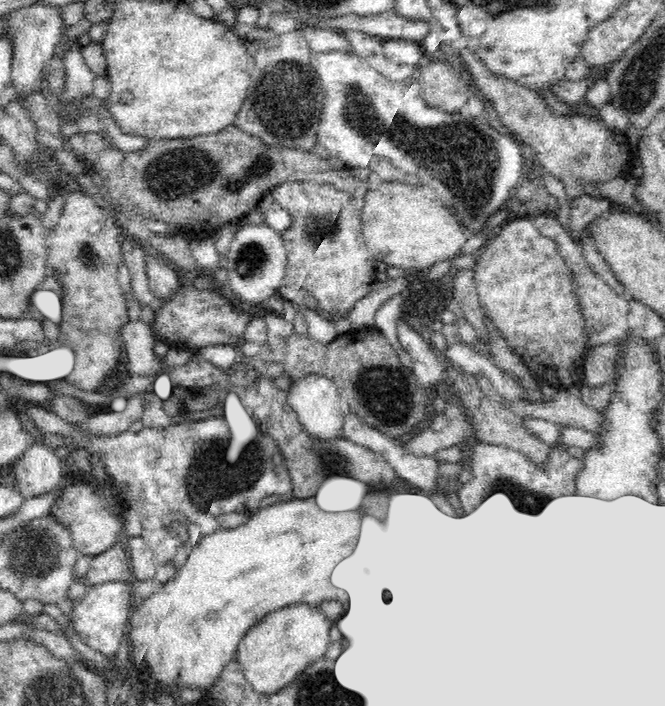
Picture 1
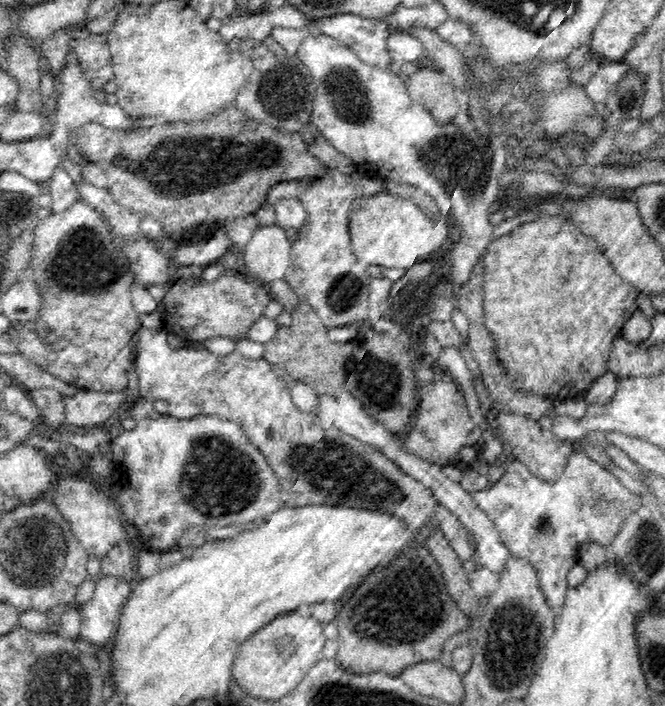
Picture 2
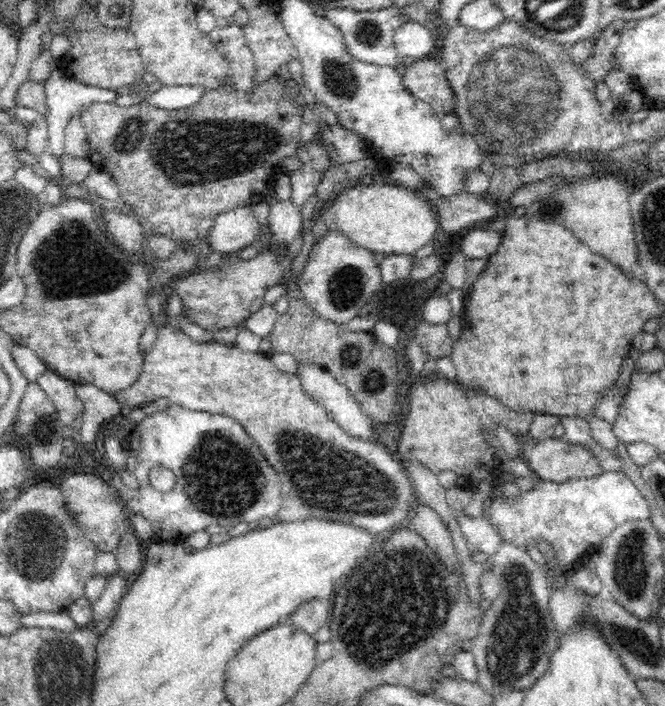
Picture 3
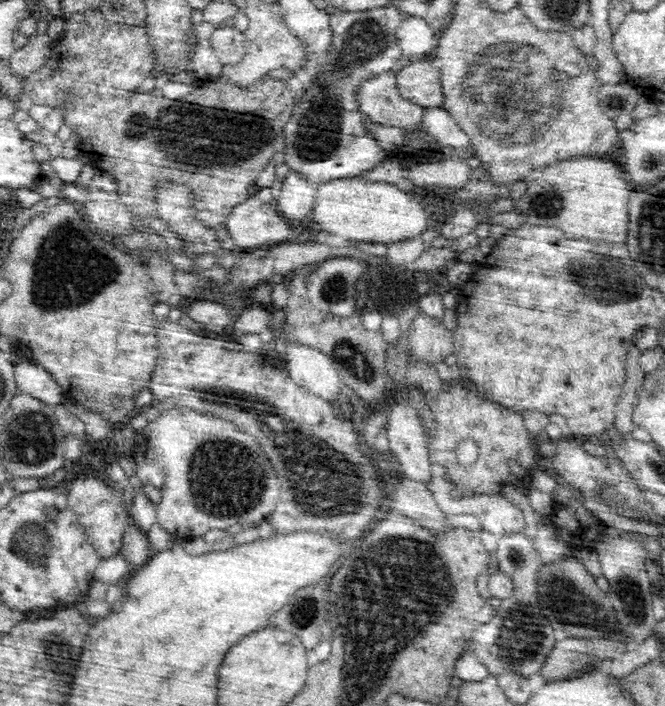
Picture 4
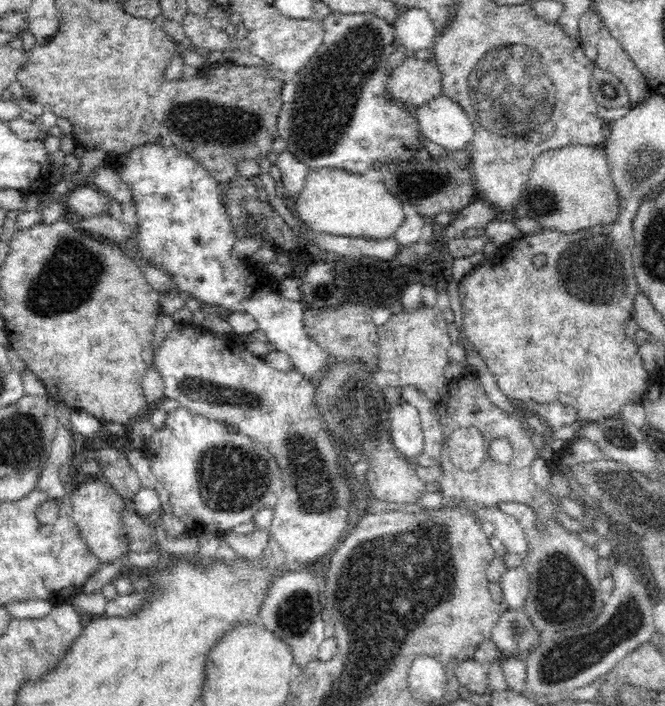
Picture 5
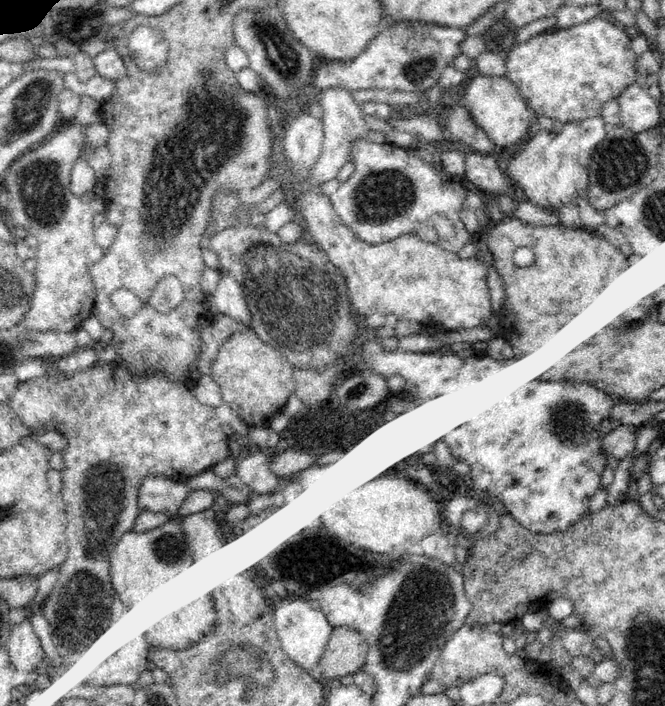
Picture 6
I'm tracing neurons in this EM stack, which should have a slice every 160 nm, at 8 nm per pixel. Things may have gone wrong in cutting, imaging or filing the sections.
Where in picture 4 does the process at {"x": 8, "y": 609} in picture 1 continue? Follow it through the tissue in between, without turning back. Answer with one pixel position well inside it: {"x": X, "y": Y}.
{"x": 0, "y": 619}

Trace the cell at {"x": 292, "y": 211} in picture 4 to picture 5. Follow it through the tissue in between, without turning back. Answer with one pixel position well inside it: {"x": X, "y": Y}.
{"x": 295, "y": 173}

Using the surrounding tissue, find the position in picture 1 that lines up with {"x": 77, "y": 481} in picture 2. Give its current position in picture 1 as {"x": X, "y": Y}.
{"x": 76, "y": 482}

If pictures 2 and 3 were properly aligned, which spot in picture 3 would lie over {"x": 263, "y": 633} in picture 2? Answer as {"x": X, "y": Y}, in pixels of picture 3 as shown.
{"x": 260, "y": 639}

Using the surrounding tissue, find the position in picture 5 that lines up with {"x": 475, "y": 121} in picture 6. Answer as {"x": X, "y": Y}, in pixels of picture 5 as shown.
{"x": 128, "y": 527}

